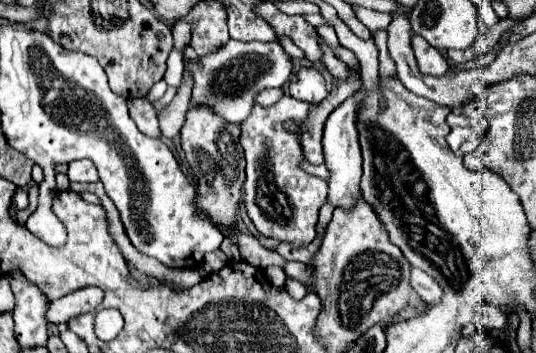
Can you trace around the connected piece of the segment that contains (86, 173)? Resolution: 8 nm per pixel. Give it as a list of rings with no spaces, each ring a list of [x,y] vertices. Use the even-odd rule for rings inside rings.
[[[88,159],[74,160],[69,163],[67,176],[74,182],[97,182],[99,176],[94,164]]]

